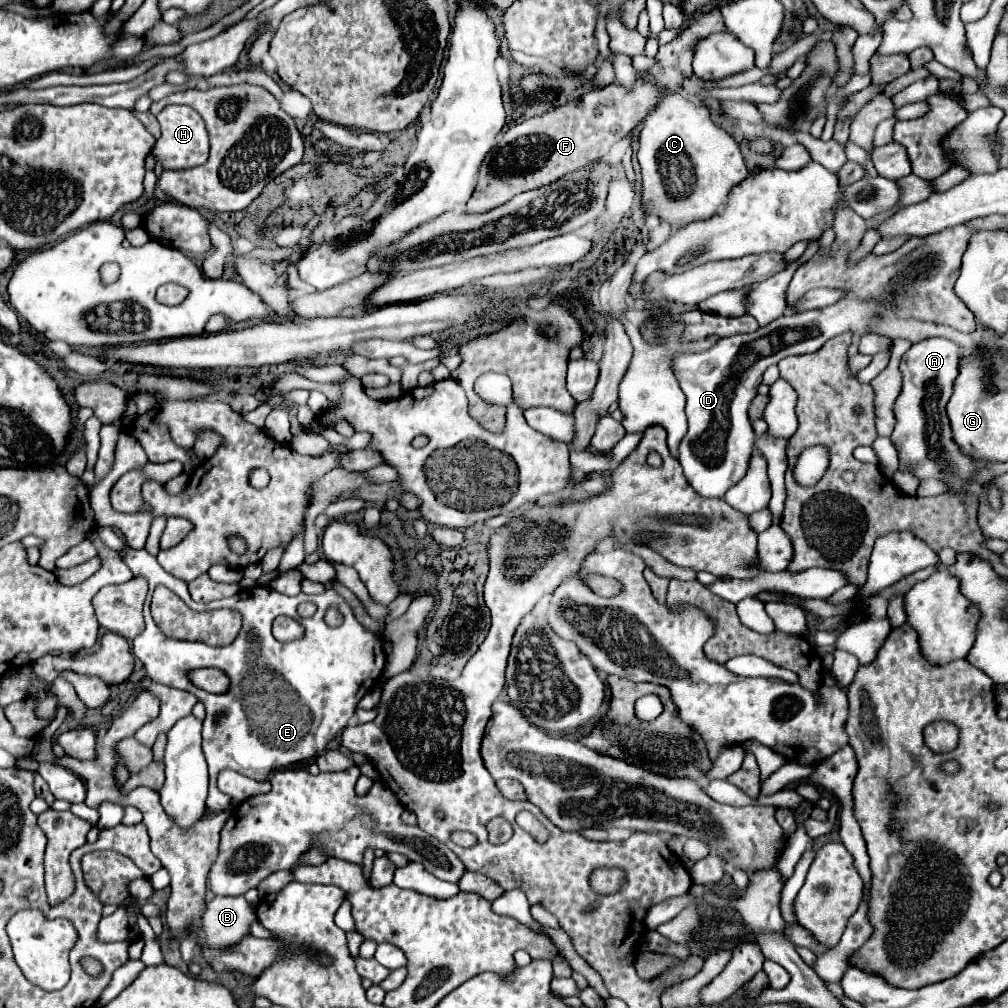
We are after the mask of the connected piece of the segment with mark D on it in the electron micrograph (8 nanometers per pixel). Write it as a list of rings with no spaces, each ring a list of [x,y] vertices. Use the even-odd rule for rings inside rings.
[[[848,295],[840,299],[838,303],[824,307],[824,309],[810,309],[804,313],[786,313],[784,317],[776,319],[774,323],[760,327],[756,333],[744,333],[720,339],[720,343],[712,345],[712,349],[704,349],[702,353],[684,353],[674,355],[672,371],[678,379],[680,389],[686,395],[686,417],[688,417],[688,433],[680,443],[680,465],[684,469],[684,475],[692,489],[700,493],[702,497],[714,497],[722,499],[726,489],[736,485],[744,473],[748,471],[748,461],[754,453],[754,429],[748,419],[748,407],[750,401],[756,395],[758,385],[762,383],[762,373],[780,359],[788,355],[802,355],[802,353],[814,353],[818,351],[828,339],[840,335],[840,333],[852,333],[852,335],[868,335],[872,333],[872,323],[876,317],[882,317],[886,313],[892,313],[892,307],[888,303],[882,303],[878,299],[860,299],[856,295]]]

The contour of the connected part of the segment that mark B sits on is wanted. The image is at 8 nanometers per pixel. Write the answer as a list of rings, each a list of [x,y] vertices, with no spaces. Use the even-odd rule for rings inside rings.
[[[214,897],[204,911],[204,917],[200,919],[200,947],[212,947],[212,949],[226,949],[236,943],[240,943],[244,937],[250,935],[250,925],[256,919],[254,907],[244,897]]]

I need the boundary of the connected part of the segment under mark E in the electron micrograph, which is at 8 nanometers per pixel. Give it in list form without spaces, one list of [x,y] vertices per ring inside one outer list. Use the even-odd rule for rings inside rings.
[[[108,527],[100,529],[100,539],[110,549],[124,553],[122,561],[130,567],[130,571],[148,579],[150,583],[150,591],[144,603],[146,629],[132,643],[132,653],[142,661],[146,675],[156,683],[190,691],[198,697],[202,695],[198,701],[206,707],[202,753],[210,771],[210,791],[206,799],[206,807],[210,811],[232,811],[236,807],[236,801],[216,787],[216,777],[220,769],[233,769],[254,781],[266,781],[270,773],[280,767],[290,767],[294,763],[312,759],[314,755],[322,753],[326,745],[338,735],[338,731],[348,725],[356,711],[356,703],[376,685],[378,677],[382,675],[386,663],[382,639],[374,633],[368,633],[356,621],[352,609],[334,589],[328,589],[322,595],[300,593],[296,597],[288,597],[274,591],[272,587],[252,587],[234,597],[212,601],[208,605],[196,603],[188,593],[188,585],[182,579],[176,579],[174,575],[164,571],[158,565],[156,557],[152,557],[146,549],[128,547],[126,541]],[[158,585],[174,591],[194,611],[221,608],[238,611],[242,615],[242,629],[236,641],[226,647],[210,647],[202,643],[174,641],[162,637],[160,629],[150,617],[150,599],[152,591]],[[302,601],[314,601],[318,605],[314,617],[298,617],[296,607]],[[328,607],[338,607],[338,611],[344,615],[344,623],[340,627],[328,627],[324,623],[324,613],[328,611]],[[278,615],[290,615],[306,627],[302,647],[300,641],[280,643],[272,637],[272,621]],[[368,639],[372,639],[372,647],[368,647]],[[198,667],[216,667],[224,671],[230,677],[230,689],[222,695],[214,695],[194,687],[188,679],[188,671]]]

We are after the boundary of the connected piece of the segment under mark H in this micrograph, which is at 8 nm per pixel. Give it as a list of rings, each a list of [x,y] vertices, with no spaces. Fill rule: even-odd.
[[[168,105],[158,113],[158,121],[162,127],[162,137],[154,145],[154,157],[162,161],[164,169],[192,169],[204,165],[208,161],[208,131],[204,119],[188,105]]]

